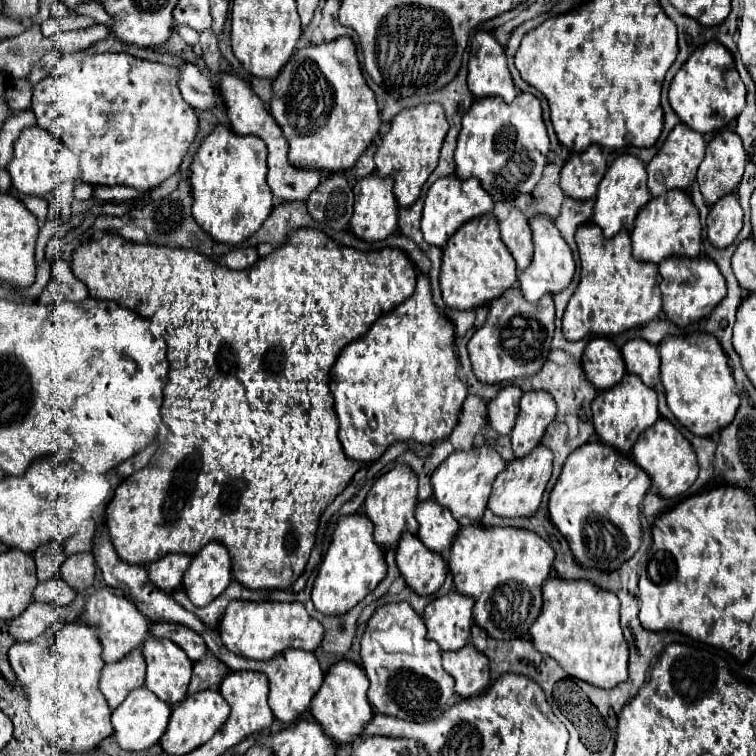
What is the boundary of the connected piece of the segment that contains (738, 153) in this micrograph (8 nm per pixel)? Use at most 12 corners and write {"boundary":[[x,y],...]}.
{"boundary":[[721,130],[709,144],[697,182],[711,206],[743,176],[741,138]]}

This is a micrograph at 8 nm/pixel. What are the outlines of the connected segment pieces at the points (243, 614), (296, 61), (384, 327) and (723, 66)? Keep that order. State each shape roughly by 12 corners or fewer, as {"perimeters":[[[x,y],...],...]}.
{"perimeters":[[[231,600],[217,632],[229,652],[269,660],[313,652],[321,624],[301,602]],[[349,36],[297,50],[269,114],[297,168],[353,168],[381,118]],[[429,276],[331,370],[339,440],[375,462],[449,438],[467,398]],[[719,42],[675,74],[671,108],[717,132],[745,108],[745,84]]]}

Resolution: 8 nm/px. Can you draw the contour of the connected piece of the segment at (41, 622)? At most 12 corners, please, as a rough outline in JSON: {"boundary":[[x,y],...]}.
{"boundary":[[31,602],[9,622],[17,642],[31,642],[57,620],[53,604]]}

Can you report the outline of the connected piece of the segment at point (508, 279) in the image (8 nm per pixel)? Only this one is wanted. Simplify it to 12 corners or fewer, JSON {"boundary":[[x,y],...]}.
{"boundary":[[485,214],[443,248],[449,308],[489,304],[517,284],[515,260]]}

